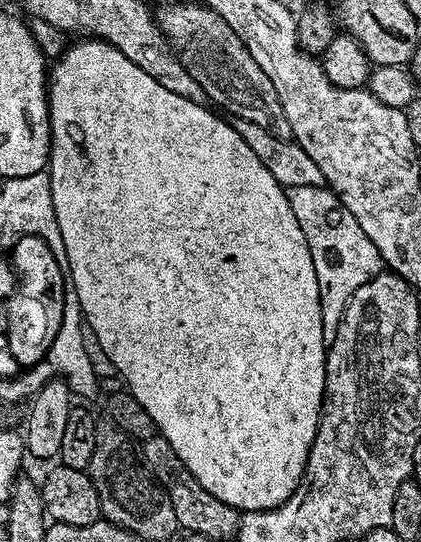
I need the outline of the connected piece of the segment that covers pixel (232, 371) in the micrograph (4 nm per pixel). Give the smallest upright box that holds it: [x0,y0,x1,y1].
[46,39,324,513]

